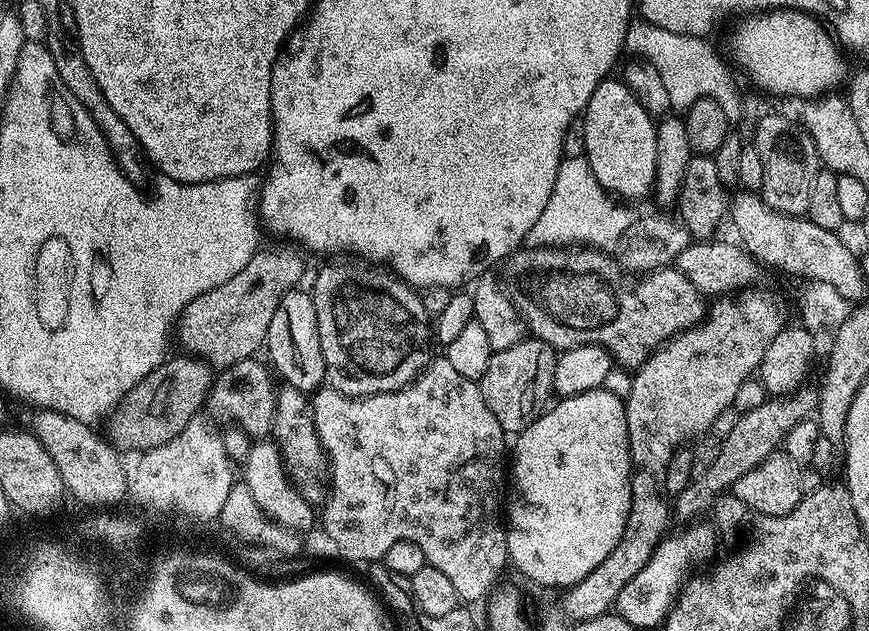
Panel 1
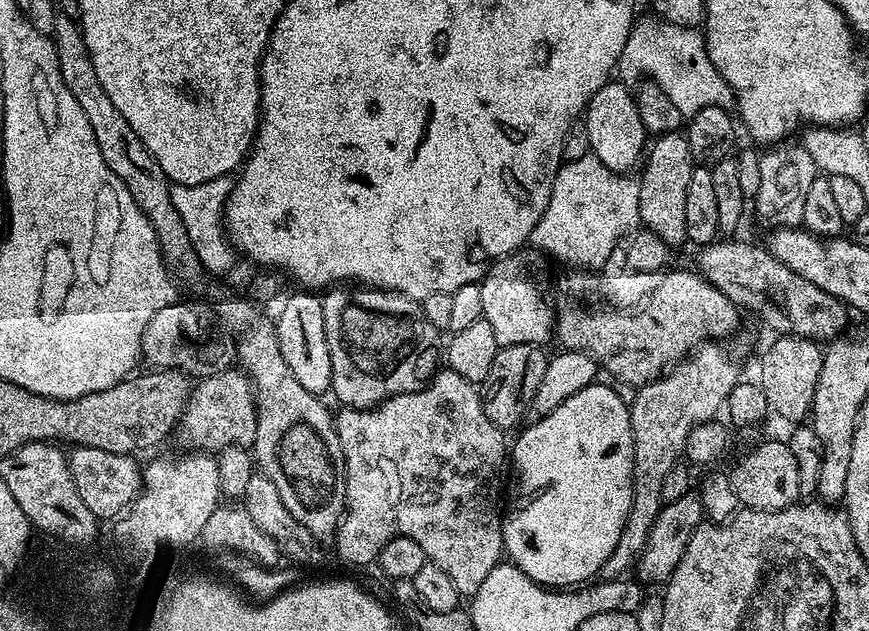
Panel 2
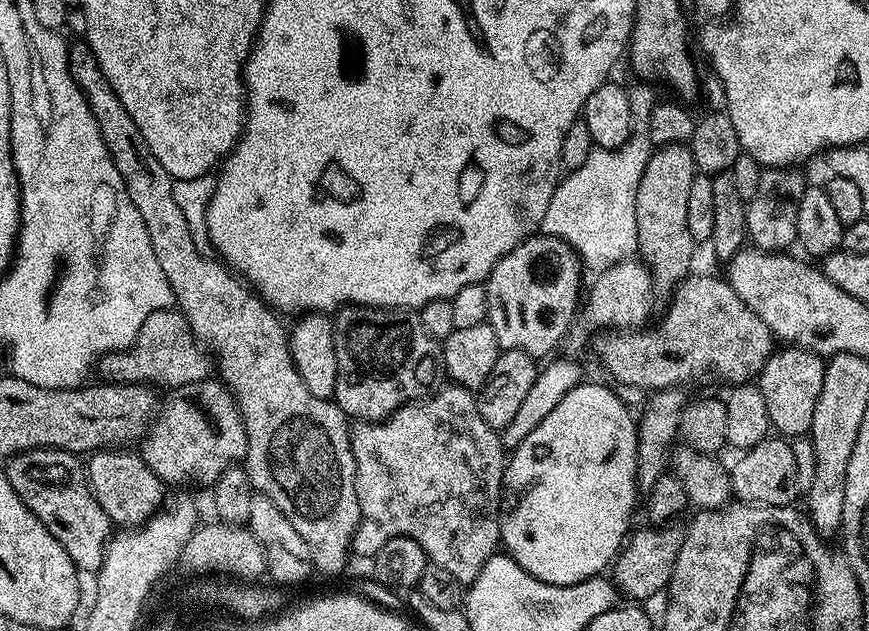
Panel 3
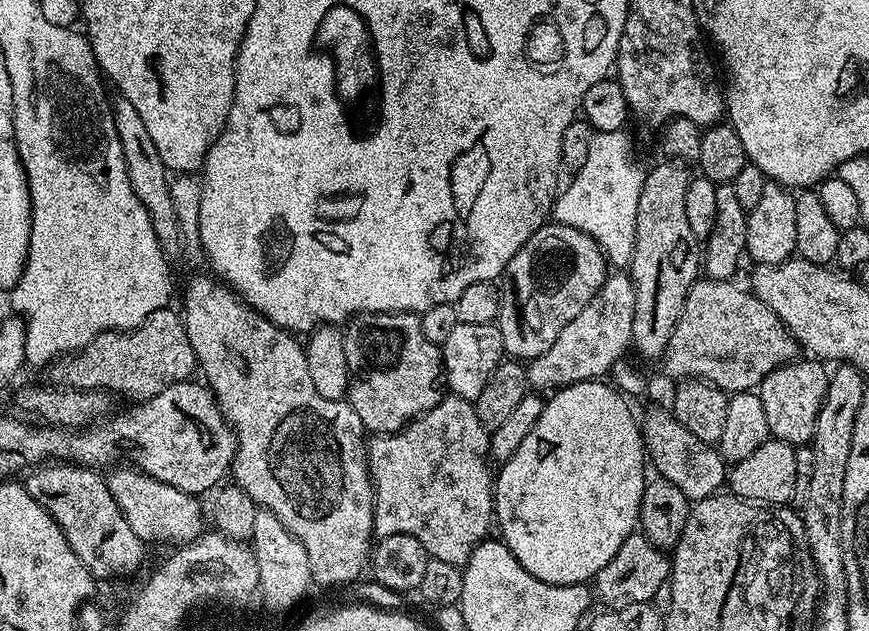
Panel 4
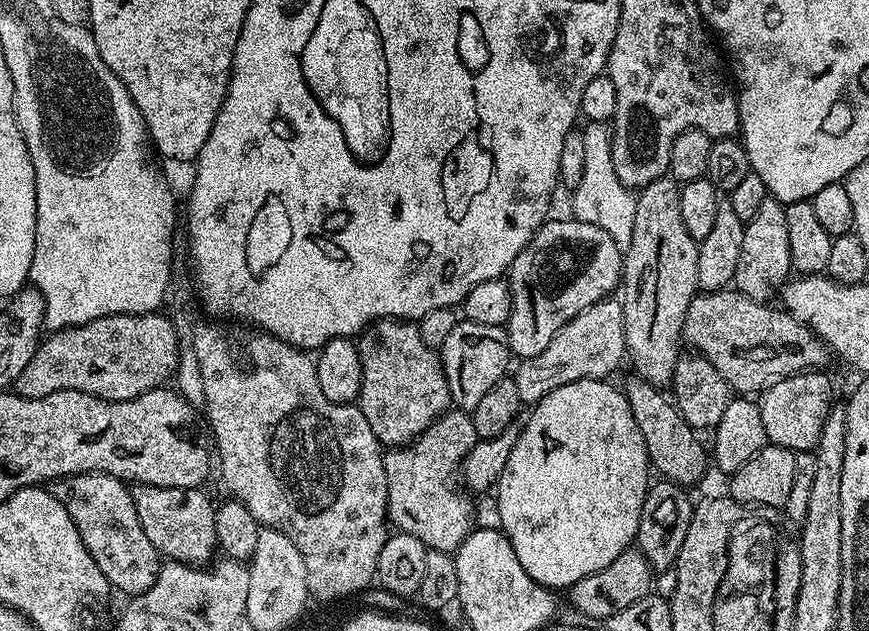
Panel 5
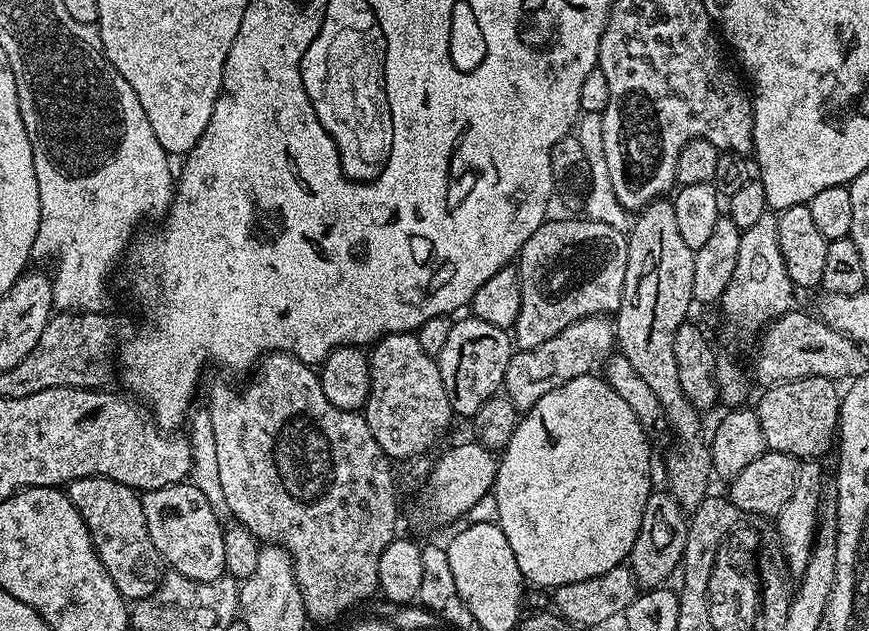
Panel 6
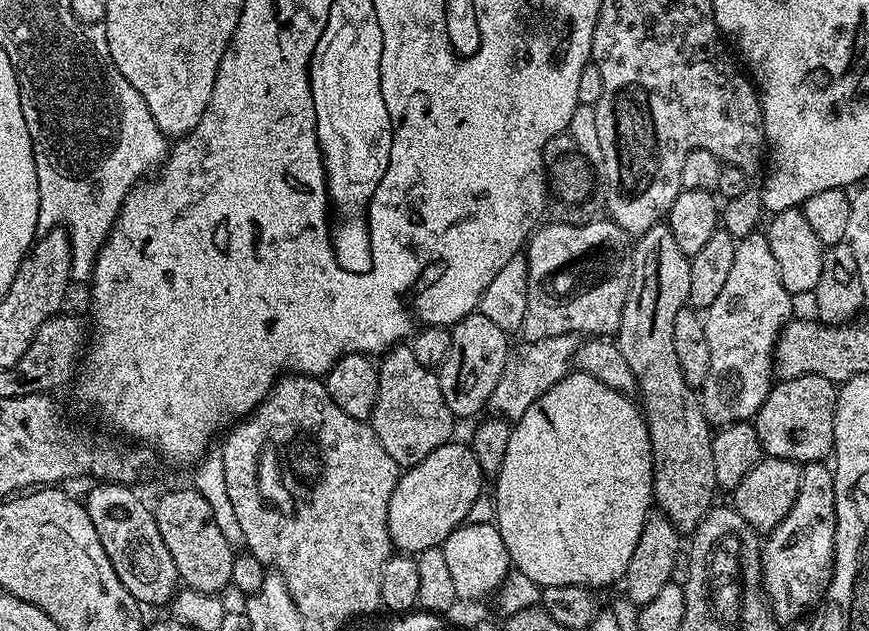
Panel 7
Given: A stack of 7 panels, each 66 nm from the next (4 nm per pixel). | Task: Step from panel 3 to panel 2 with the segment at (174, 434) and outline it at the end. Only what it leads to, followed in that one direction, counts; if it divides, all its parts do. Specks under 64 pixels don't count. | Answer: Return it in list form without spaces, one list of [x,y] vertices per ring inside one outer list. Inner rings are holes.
[[[240,370],[203,377],[193,387],[188,405],[180,415],[178,436],[188,443],[185,445],[189,449],[203,450],[209,454],[218,454],[231,444],[251,449],[256,437],[256,398],[251,379]]]

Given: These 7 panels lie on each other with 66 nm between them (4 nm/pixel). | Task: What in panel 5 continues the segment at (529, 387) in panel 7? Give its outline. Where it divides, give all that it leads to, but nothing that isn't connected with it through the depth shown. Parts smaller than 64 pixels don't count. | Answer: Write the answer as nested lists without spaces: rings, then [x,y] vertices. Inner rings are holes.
[[[609,298],[594,302],[582,314],[578,314],[554,338],[542,354],[519,361],[514,373],[521,405],[534,406],[550,390],[579,380],[602,380],[611,377],[611,372],[626,360],[626,326],[624,305],[619,299]]]

